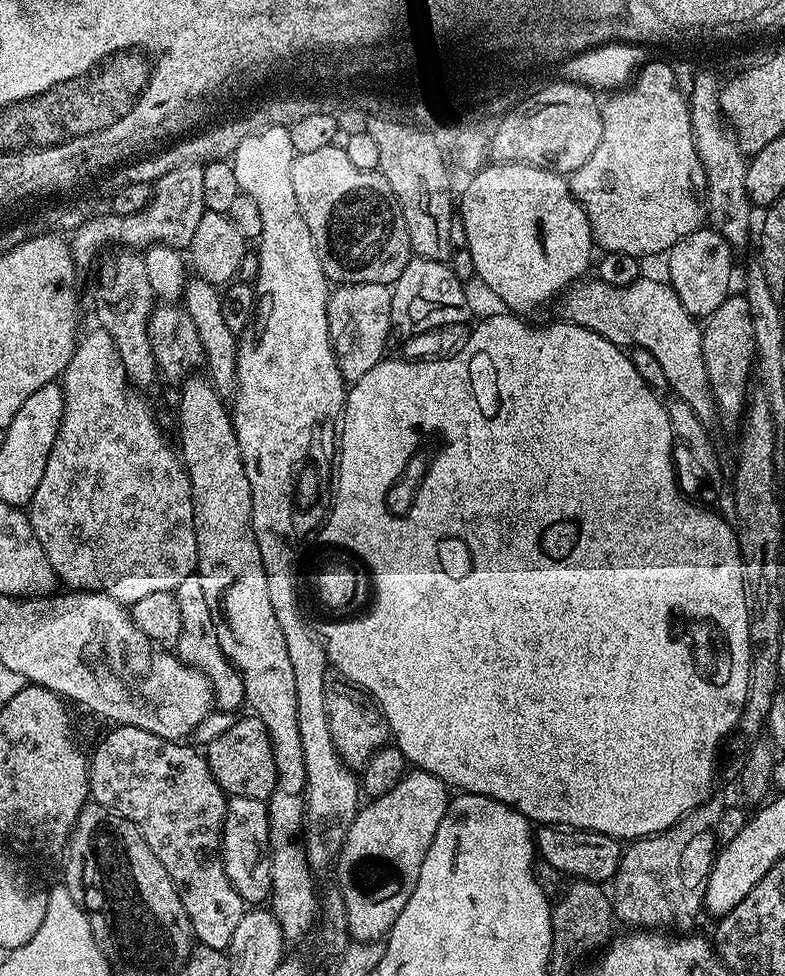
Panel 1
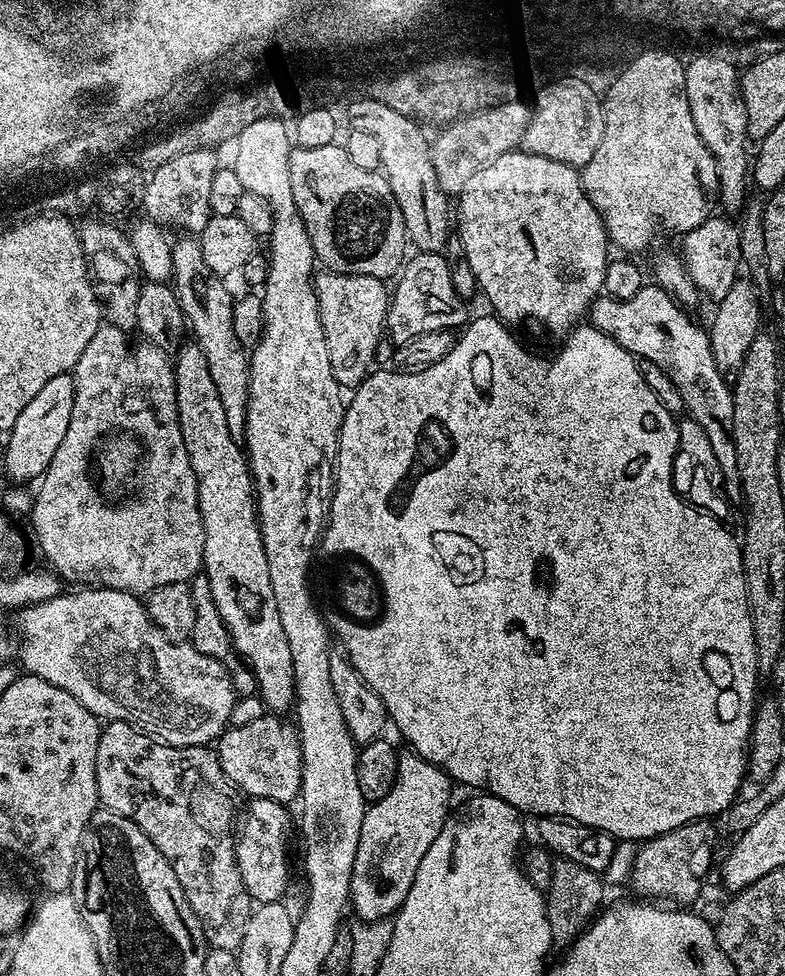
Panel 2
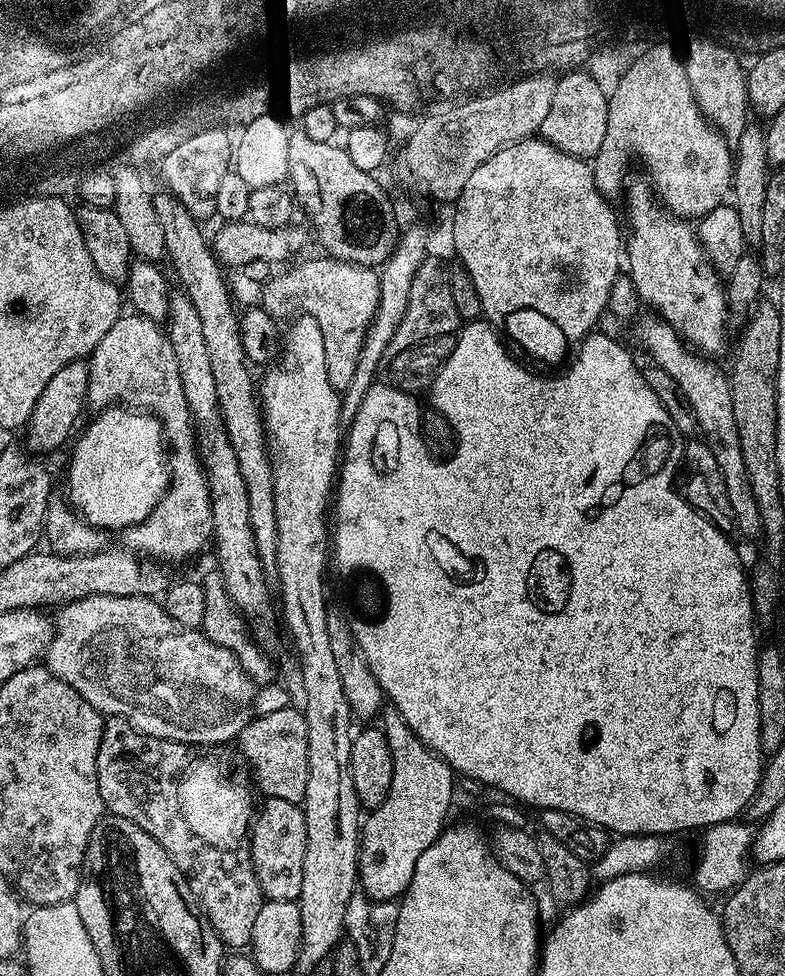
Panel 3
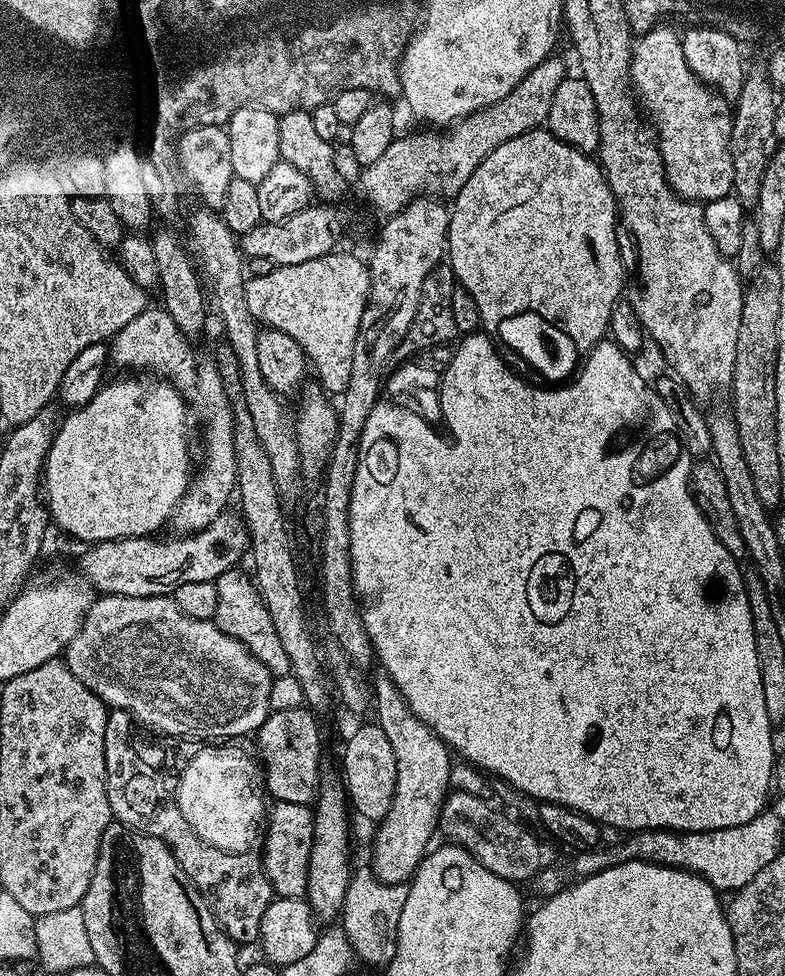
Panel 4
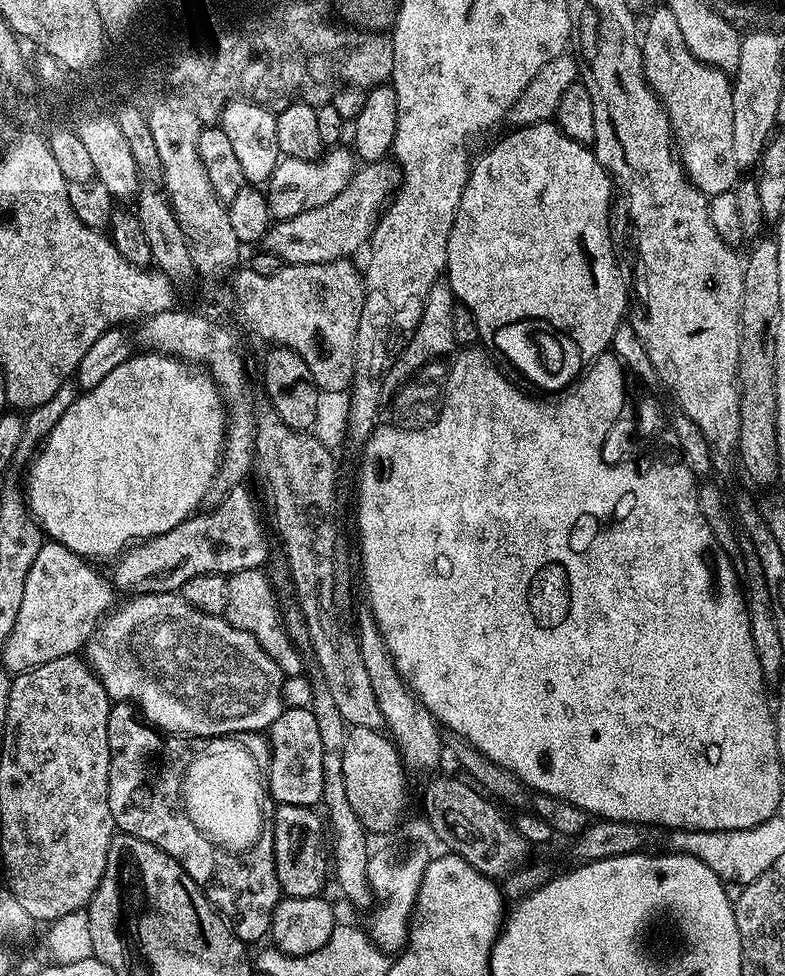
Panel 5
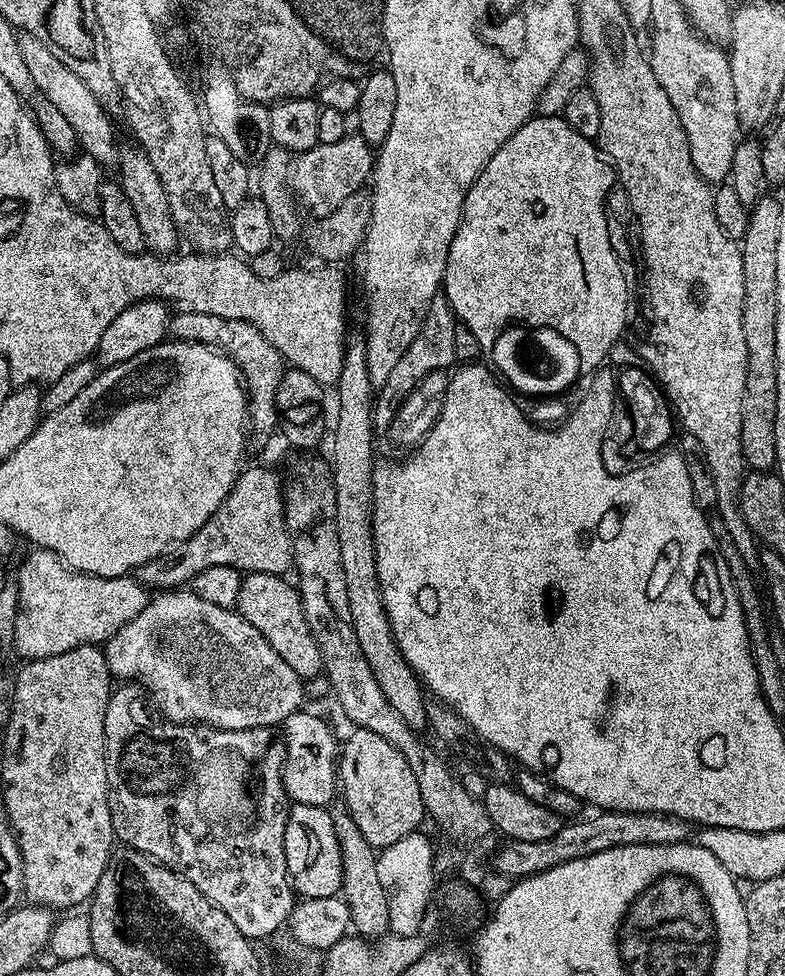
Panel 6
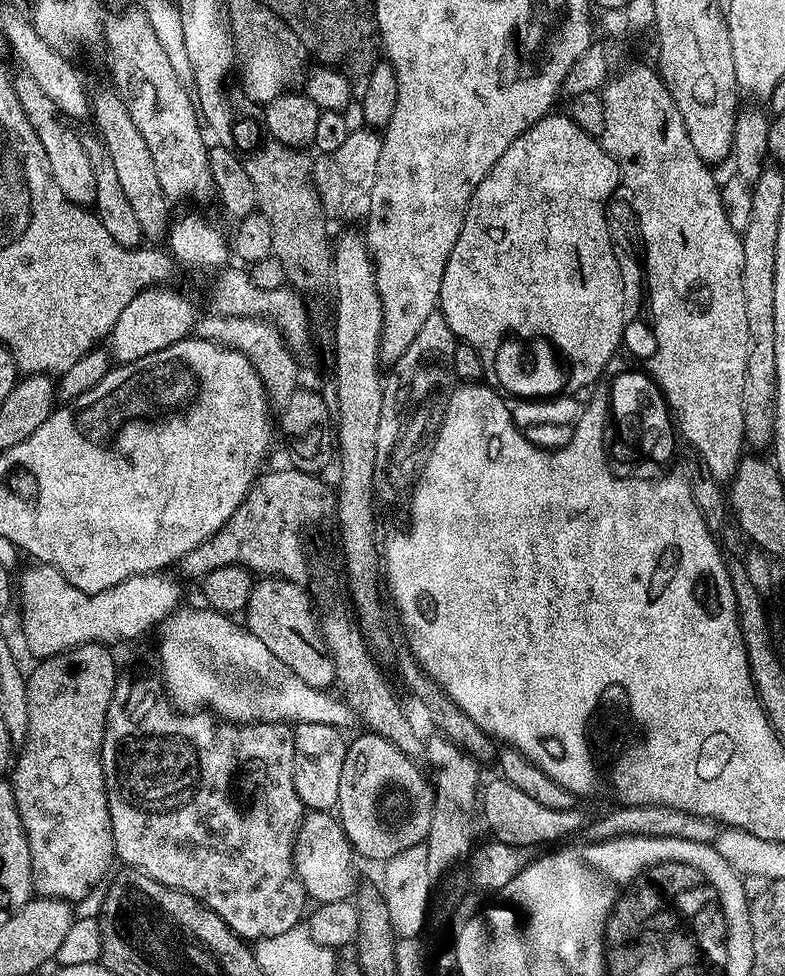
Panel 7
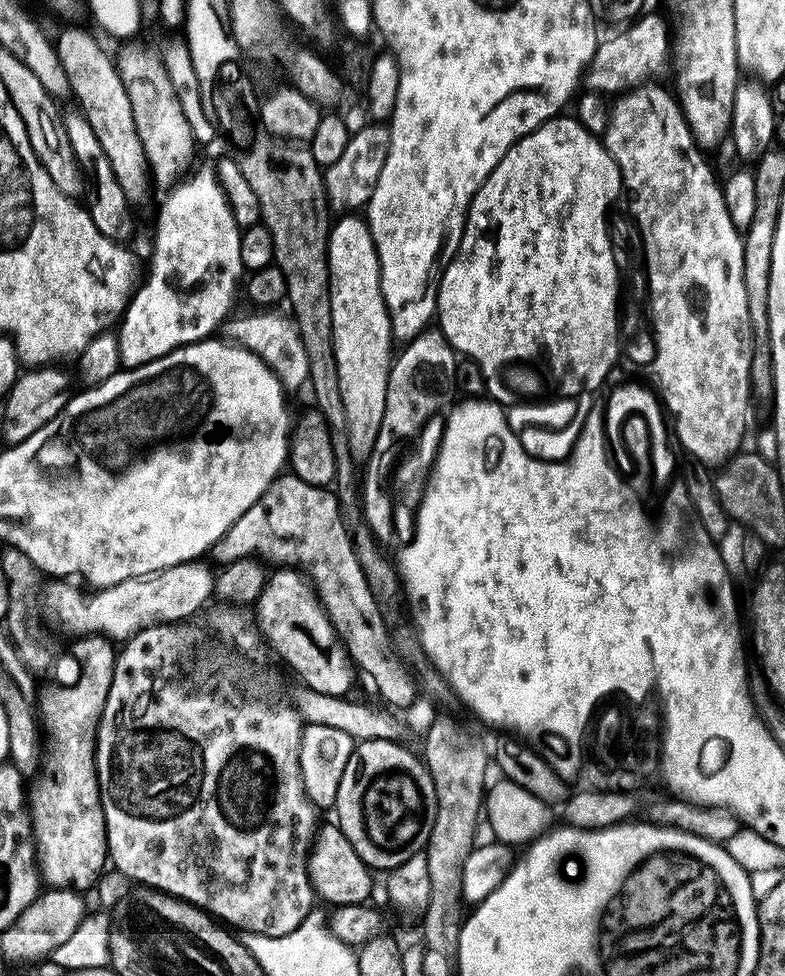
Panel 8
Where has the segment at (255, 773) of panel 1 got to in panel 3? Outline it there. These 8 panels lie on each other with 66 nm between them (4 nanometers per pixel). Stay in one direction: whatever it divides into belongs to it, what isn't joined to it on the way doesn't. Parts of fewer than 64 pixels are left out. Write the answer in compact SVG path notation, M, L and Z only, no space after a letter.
M299 707L274 710L274 714L256 716L245 724L238 737L244 760L256 771L256 784L265 797L286 798L286 802L303 805L306 778L310 778L306 718Z

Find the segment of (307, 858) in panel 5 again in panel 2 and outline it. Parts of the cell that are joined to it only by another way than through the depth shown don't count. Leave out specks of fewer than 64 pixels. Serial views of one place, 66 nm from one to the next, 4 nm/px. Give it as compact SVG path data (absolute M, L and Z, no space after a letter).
M255 798L247 801L248 809L243 809L242 819L238 824L236 838L236 865L238 874L242 874L242 882L257 905L275 904L283 901L284 891L288 888L288 839L294 836L294 820L288 817L289 809L270 798Z

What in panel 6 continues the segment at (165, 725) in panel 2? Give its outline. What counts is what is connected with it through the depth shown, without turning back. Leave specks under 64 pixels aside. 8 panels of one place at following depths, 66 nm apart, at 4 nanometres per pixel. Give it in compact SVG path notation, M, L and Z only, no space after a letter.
M164 590L153 595L142 614L115 632L102 651L117 681L140 685L165 718L176 724L209 724L222 730L272 728L283 725L285 718L301 711L303 705L305 681L286 666L257 628L239 611L214 606L191 590Z

